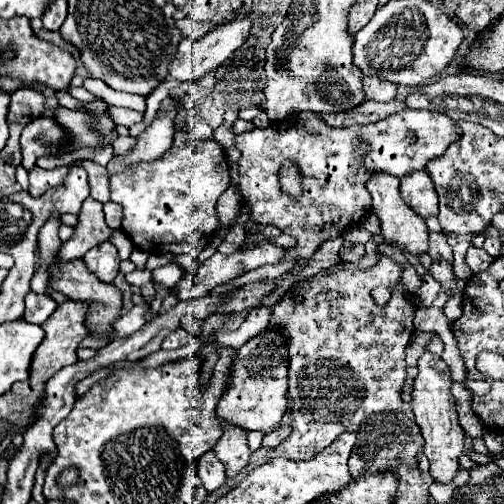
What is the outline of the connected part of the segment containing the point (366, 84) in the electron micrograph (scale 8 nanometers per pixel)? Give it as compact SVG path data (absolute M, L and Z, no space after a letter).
M363 75L363 91L365 91L367 99L387 103L387 101L393 101L395 99L397 85L395 83L389 83L389 81L383 81L383 79L377 79L377 77Z

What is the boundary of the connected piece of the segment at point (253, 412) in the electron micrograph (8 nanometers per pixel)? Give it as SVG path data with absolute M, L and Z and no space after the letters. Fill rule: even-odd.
M265 329L261 335L247 341L239 347L237 359L233 363L231 383L217 405L217 417L229 425L241 427L245 431L271 433L281 425L281 419L287 411L287 363L285 347L273 331Z

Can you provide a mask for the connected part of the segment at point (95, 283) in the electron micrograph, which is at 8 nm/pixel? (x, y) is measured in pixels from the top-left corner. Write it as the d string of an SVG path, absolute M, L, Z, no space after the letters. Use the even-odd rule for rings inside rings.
M55 259L49 273L51 273L51 279L49 279L51 287L57 287L57 291L63 291L63 295L67 295L73 301L89 301L91 303L91 311L87 315L91 335L99 335L99 337L107 335L111 331L113 321L119 317L119 311L121 311L119 289L113 287L111 283L101 283L93 273L89 273L83 259L77 259L77 263L65 263L65 267L61 267L61 263L57 263L57 259Z

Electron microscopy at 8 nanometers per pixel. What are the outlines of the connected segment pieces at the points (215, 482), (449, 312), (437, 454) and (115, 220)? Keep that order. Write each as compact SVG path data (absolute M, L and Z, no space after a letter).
M213 449L207 451L205 455L201 455L201 459L197 461L197 469L199 469L199 477L203 481L203 487L209 493L219 489L225 483L225 469L221 467Z
M455 294L449 298L447 303L444 306L444 313L446 317L453 322L461 317L463 313L462 308L463 303L463 295L462 294Z
M423 353L423 357L419 359L419 375L413 381L411 409L425 439L425 455L431 463L431 477L437 483L447 483L457 475L459 471L457 457L463 453L463 443L465 443L465 431L457 421L455 401L451 399L449 387L451 387L451 377L443 359L431 353Z
M109 201L103 205L103 211L105 211L105 223L111 227L111 229L119 229L121 227L121 207L117 207L117 203Z

